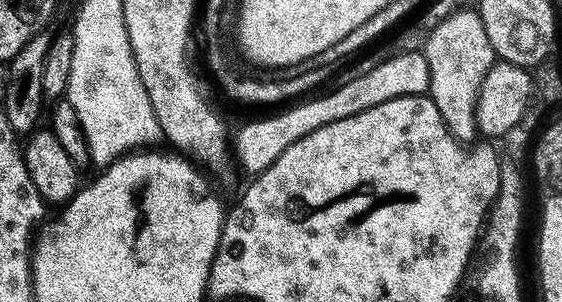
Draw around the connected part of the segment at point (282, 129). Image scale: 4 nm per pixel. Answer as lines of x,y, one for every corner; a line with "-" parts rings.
394,51
392,53
387,61
382,61
379,65
374,65
371,69
348,78
343,85
322,91
327,93
319,92
281,111
271,112
274,113
271,117
258,117
255,121
248,122
238,134
233,134
232,137
232,153
237,164
239,161
250,175
263,173
279,155
288,151
288,147
292,147
292,143
304,139
304,135
312,135
312,131
320,127
328,127
328,123
336,123
340,119
352,119
352,115
360,115
360,111
368,111
368,107
380,107
380,103
388,103
388,99
429,94
430,68
426,62
425,52

